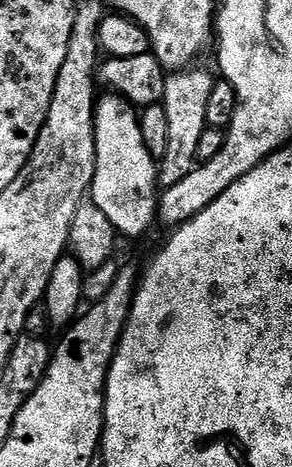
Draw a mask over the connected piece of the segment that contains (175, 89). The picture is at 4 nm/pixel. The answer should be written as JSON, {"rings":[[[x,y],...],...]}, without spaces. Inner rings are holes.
{"rings":[[[188,67],[172,72],[165,83],[161,104],[166,117],[169,118],[169,144],[165,155],[157,161],[157,181],[163,187],[181,183],[185,175],[194,171],[201,135],[209,127],[205,119],[205,111],[209,108],[209,95],[213,95],[216,78],[211,77],[209,70],[199,68]]]}

